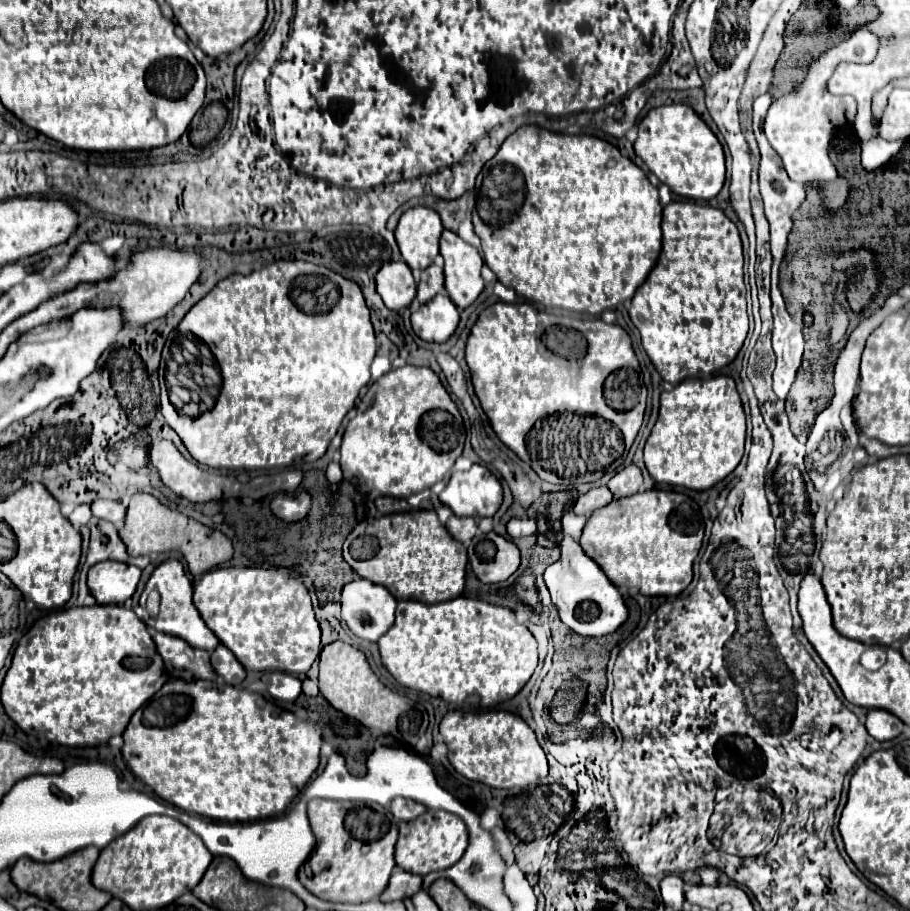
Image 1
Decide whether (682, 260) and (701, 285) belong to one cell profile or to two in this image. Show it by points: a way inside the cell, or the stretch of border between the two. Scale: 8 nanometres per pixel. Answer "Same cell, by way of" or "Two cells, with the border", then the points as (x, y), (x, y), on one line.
Same cell, by way of (708, 277)

